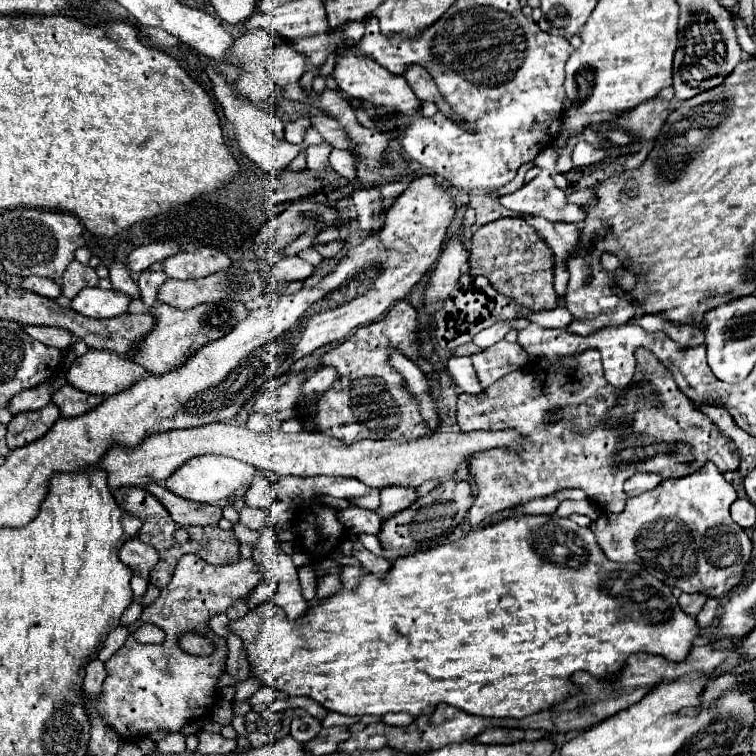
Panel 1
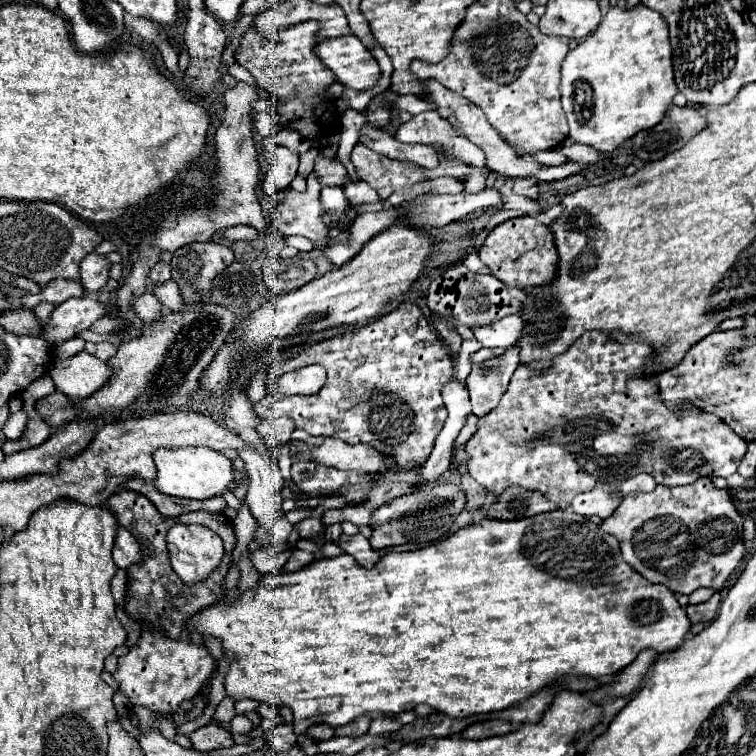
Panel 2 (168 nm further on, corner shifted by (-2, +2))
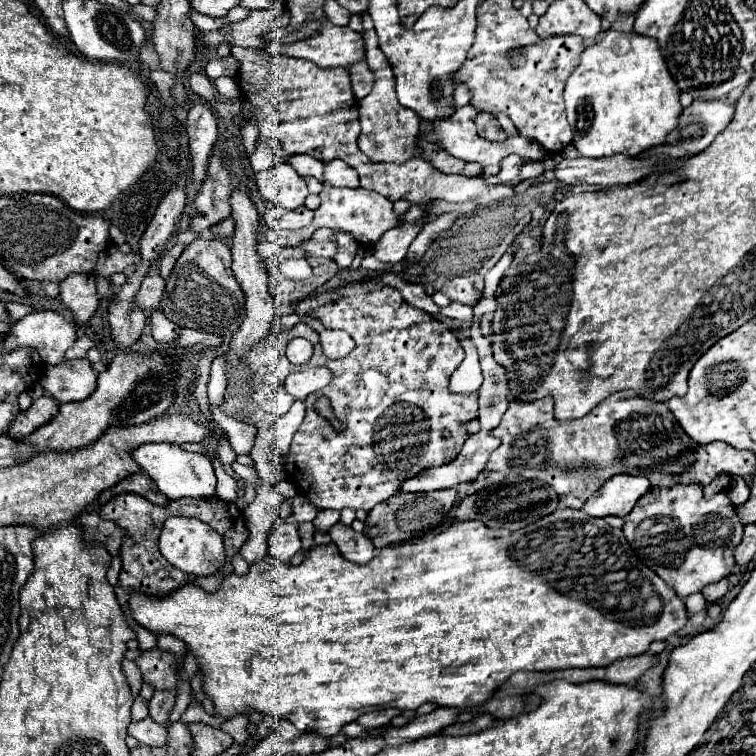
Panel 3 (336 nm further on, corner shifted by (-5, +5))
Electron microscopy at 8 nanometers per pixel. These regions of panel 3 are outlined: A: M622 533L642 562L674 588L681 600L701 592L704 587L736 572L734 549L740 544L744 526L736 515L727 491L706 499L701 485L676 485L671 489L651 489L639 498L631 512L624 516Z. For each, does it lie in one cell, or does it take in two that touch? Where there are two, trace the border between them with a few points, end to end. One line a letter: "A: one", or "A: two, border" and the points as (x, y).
A: one

